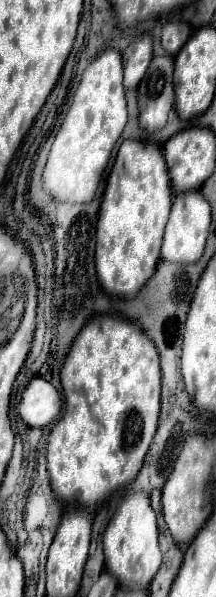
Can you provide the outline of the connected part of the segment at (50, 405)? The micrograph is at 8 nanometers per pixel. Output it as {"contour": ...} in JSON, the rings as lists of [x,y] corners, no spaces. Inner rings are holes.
{"contour":[[[34,377],[20,399],[20,417],[30,425],[30,427],[46,427],[62,411],[62,399],[56,387],[42,379]]]}

